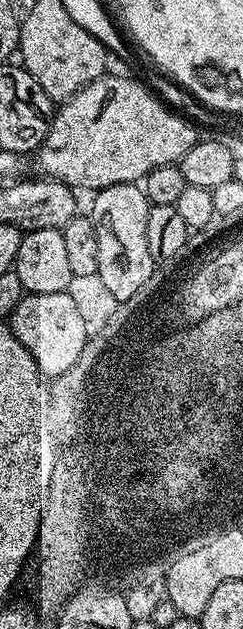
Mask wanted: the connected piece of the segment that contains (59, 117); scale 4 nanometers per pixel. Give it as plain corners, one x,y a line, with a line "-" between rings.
106,73
91,81
79,93
64,100
56,108
49,123
49,132
35,152
37,167
42,176
57,179
74,189
86,187
89,193
120,183
137,183
160,166
176,164
187,149
199,142
199,134
181,115
168,111
147,88
125,75

